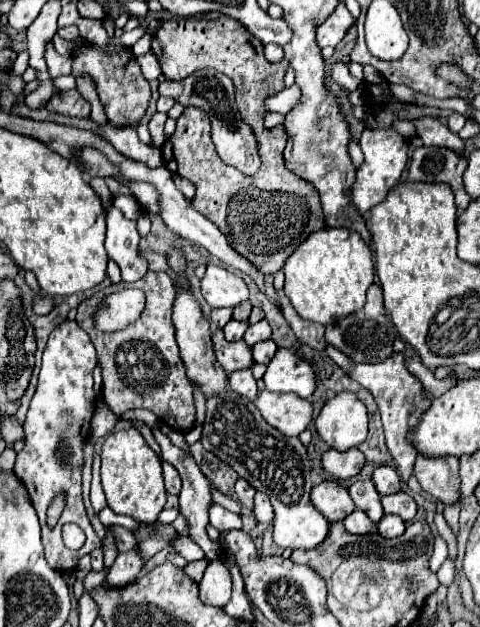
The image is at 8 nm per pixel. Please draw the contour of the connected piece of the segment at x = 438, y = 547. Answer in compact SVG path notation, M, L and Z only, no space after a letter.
M435 535L435 553L431 557L431 569L437 571L445 559L447 559L447 543L441 535Z

